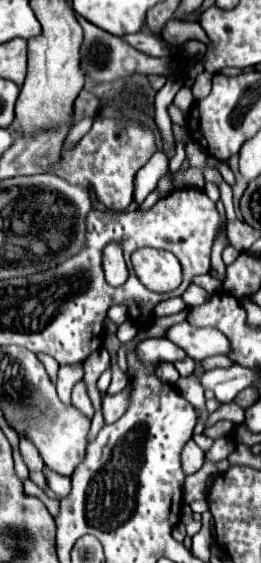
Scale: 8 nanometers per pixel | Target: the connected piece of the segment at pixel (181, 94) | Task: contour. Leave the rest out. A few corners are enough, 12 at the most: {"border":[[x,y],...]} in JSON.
{"border":[[188,87],[174,97],[174,105],[188,113],[194,97]]}

